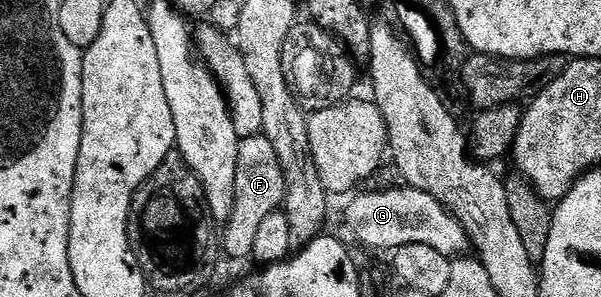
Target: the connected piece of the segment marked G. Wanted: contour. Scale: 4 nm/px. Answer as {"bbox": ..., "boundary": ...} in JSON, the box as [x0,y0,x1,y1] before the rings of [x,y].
{"bbox":[345,185,471,257],"boundary":[[[408,185],[400,186],[390,191],[354,194],[345,211],[345,223],[350,233],[363,246],[378,247],[387,253],[405,245],[427,245],[448,257],[464,256],[471,244],[459,220],[442,203],[435,201],[435,197]]]}

